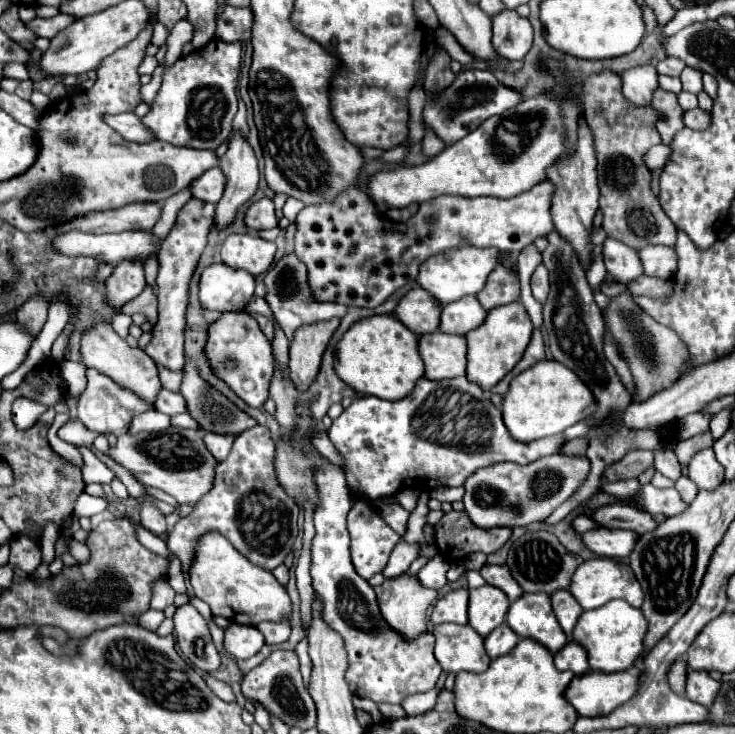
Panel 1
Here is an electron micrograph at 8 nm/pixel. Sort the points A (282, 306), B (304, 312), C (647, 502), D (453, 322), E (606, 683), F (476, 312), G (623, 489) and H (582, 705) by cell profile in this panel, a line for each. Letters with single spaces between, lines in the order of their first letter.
A B
C
D F
E H
G

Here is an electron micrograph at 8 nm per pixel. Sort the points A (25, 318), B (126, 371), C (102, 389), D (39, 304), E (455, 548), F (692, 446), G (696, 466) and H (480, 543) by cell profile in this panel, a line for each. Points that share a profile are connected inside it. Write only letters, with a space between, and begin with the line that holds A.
A D
B
C
E H
F
G

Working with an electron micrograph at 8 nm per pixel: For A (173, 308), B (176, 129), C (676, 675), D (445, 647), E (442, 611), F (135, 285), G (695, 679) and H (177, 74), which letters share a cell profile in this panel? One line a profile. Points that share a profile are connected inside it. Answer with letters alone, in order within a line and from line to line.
A
B H
C
D
E
F
G

